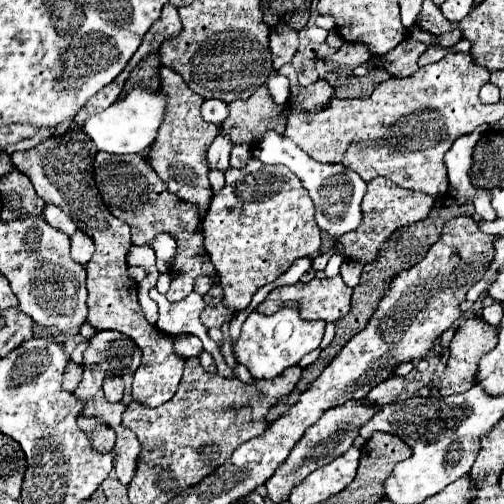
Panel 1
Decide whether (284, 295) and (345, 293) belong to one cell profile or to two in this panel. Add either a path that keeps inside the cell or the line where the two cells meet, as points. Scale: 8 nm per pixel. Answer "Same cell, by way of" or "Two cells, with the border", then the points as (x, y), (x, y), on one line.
Same cell, by way of (315, 296)

